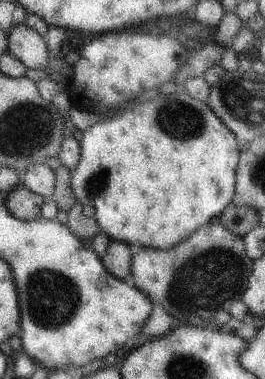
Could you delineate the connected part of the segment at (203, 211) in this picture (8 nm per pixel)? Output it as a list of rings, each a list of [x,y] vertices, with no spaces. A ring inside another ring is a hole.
[[[184,90],[119,111],[82,131],[82,135],[80,159],[71,172],[71,188],[77,201],[97,219],[100,231],[111,240],[126,241],[134,249],[138,245],[155,250],[172,249],[233,203],[240,155],[238,140],[207,102],[190,97]]]

